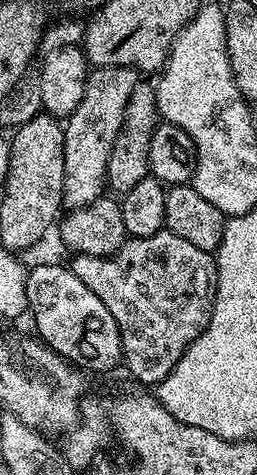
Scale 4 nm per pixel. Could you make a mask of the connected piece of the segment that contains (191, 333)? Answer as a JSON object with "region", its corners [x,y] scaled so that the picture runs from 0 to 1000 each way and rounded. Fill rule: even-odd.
{"region":[[[634,480],[599,495],[498,499],[475,512],[467,526],[428,541],[370,541],[366,537],[300,533],[276,547],[280,575],[304,579],[304,587],[319,587],[319,596],[335,596],[335,604],[350,604],[350,613],[366,613],[366,621],[381,621],[381,629],[397,629],[397,638],[412,638],[412,655],[428,655],[428,663],[444,663],[444,680],[467,699],[479,775],[498,775],[502,789],[560,811],[580,811],[580,815],[619,811],[630,798],[646,798],[646,789],[661,789],[661,781],[677,781],[693,756],[708,756],[716,741],[743,731],[755,714],[770,714],[786,705],[786,697],[809,684],[809,674],[825,661],[825,636],[840,629],[840,554],[829,535],[786,528],[786,520],[755,520],[755,512],[724,512],[724,503],[693,503],[693,495],[677,495],[658,482]]]}

